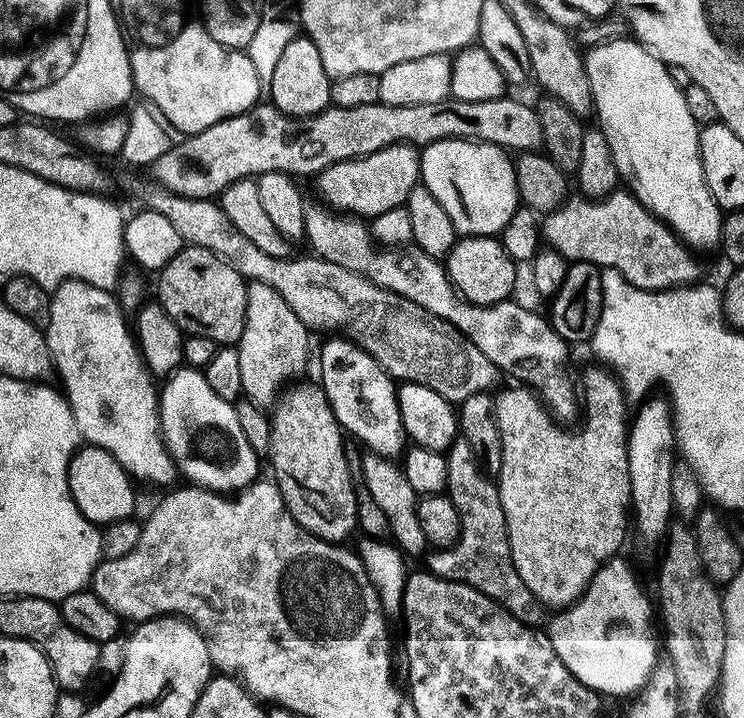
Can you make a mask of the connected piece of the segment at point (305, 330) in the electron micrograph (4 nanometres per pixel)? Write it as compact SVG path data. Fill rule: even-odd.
M249 283L246 298L246 330L238 345L239 365L242 366L243 395L258 408L268 410L281 399L282 393L308 368L312 356L309 328L302 318L286 306L286 298L265 284Z

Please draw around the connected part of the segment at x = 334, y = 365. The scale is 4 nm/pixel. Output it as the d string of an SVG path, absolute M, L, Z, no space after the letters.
M332 338L320 356L320 372L324 375L322 389L337 416L337 422L349 437L357 436L371 453L400 458L406 452L406 433L400 409L397 381L388 375L359 344L347 338Z

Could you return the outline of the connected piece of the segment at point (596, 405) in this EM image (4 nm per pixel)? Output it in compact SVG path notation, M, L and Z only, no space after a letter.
M595 367L585 374L584 384L582 380L586 393L586 416L588 412L585 432L567 432L564 429L567 427L557 421L544 401L527 386L512 386L516 388L495 397L504 459L498 483L502 510L506 510L510 530L510 550L514 554L514 566L518 566L518 574L522 574L522 582L534 590L534 598L541 600L548 610L563 610L578 603L600 569L621 555L620 547L628 536L628 528L630 532L630 404L615 375L603 367Z

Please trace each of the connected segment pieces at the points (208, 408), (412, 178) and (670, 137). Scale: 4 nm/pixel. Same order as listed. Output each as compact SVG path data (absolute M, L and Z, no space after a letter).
M187 366L181 368L163 385L159 398L164 443L189 485L228 496L257 483L262 460L242 432L236 405L225 403L210 388L203 371Z
M410 144L392 145L388 149L357 160L343 161L330 166L318 176L320 192L325 196L327 207L352 218L363 218L371 222L390 210L405 207L410 194L421 183L419 147Z
M635 39L615 40L591 49L587 53L588 77L596 103L595 115L600 116L598 128L604 132L606 142L614 154L614 162L620 171L621 181L627 191L642 202L672 233L697 253L716 248L720 242L725 213L720 203L710 194L700 153L702 128L696 124L687 105L685 89L674 86L668 65L664 64Z

